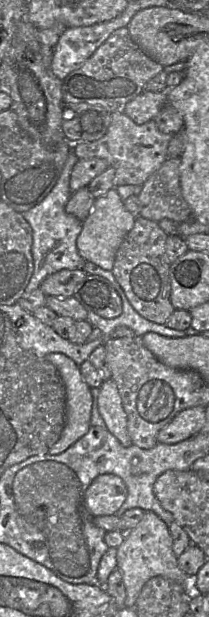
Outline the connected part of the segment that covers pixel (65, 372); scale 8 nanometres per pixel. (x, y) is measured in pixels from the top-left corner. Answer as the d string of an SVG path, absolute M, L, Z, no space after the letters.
M52 352L46 358L56 367L66 391L65 425L59 440L47 452L57 455L88 432L93 399L91 388L83 380L79 366L70 357Z

